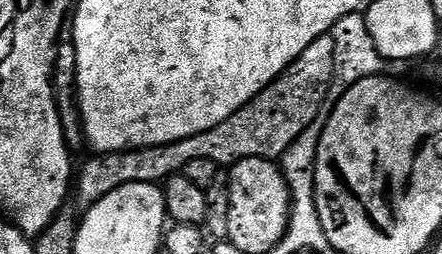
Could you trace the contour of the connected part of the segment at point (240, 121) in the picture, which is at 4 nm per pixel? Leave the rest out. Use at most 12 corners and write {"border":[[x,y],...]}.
{"border":[[317,37],[221,125],[92,159],[80,208],[166,184],[200,157],[278,160],[324,110],[335,46]]}

